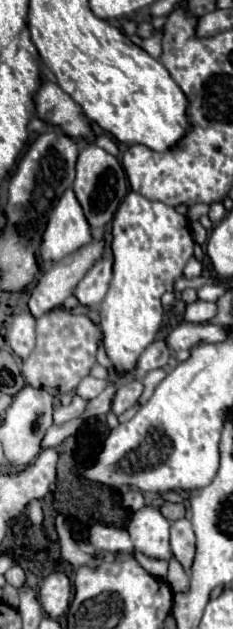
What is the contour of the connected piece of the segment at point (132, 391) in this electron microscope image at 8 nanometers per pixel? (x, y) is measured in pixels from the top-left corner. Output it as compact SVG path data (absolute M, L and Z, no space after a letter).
M139 379L117 389L117 393L113 397L113 413L121 415L125 409L133 407L137 403L137 399L141 397L141 393L143 393L143 381L139 381Z

